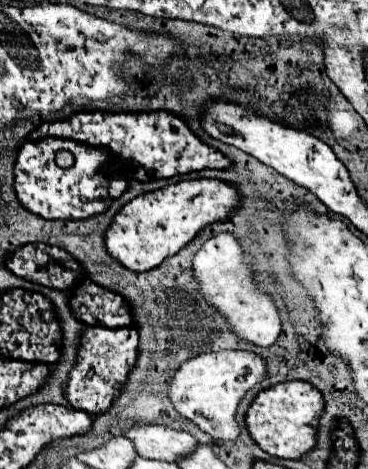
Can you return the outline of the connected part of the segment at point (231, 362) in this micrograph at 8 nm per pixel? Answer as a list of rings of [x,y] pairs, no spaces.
[[[220,350],[202,352],[186,360],[170,378],[168,398],[174,410],[192,420],[200,430],[210,434],[214,440],[236,440],[240,428],[236,424],[236,408],[244,394],[266,376],[266,362],[254,352],[242,350]]]

